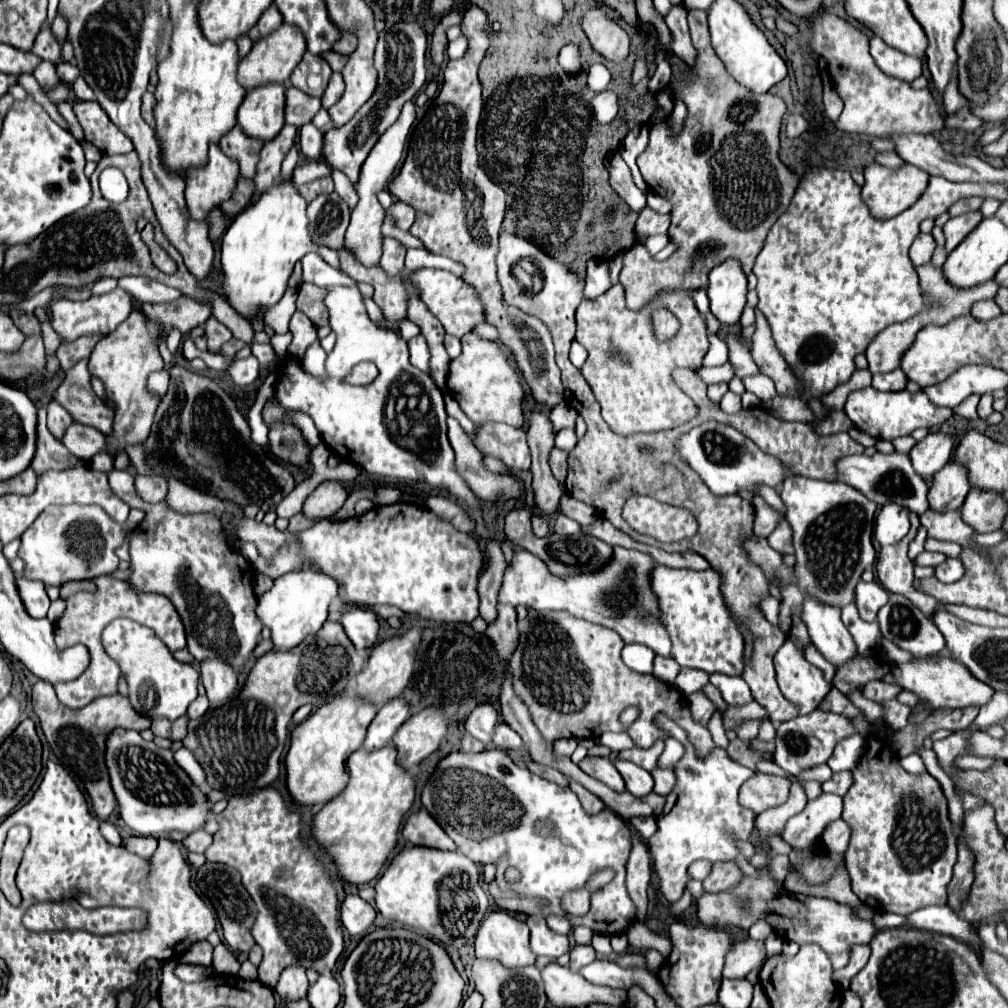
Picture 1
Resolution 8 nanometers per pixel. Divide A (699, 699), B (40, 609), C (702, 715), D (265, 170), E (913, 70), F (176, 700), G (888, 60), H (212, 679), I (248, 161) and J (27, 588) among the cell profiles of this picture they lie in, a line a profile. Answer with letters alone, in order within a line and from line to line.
A C
B J
D
E G
F
H
I

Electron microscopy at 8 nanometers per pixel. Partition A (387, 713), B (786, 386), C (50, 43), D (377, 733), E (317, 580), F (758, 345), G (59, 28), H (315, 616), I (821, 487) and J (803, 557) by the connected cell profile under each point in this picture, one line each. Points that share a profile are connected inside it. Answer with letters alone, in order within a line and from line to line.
A D
B F
C
E H
G
I J

